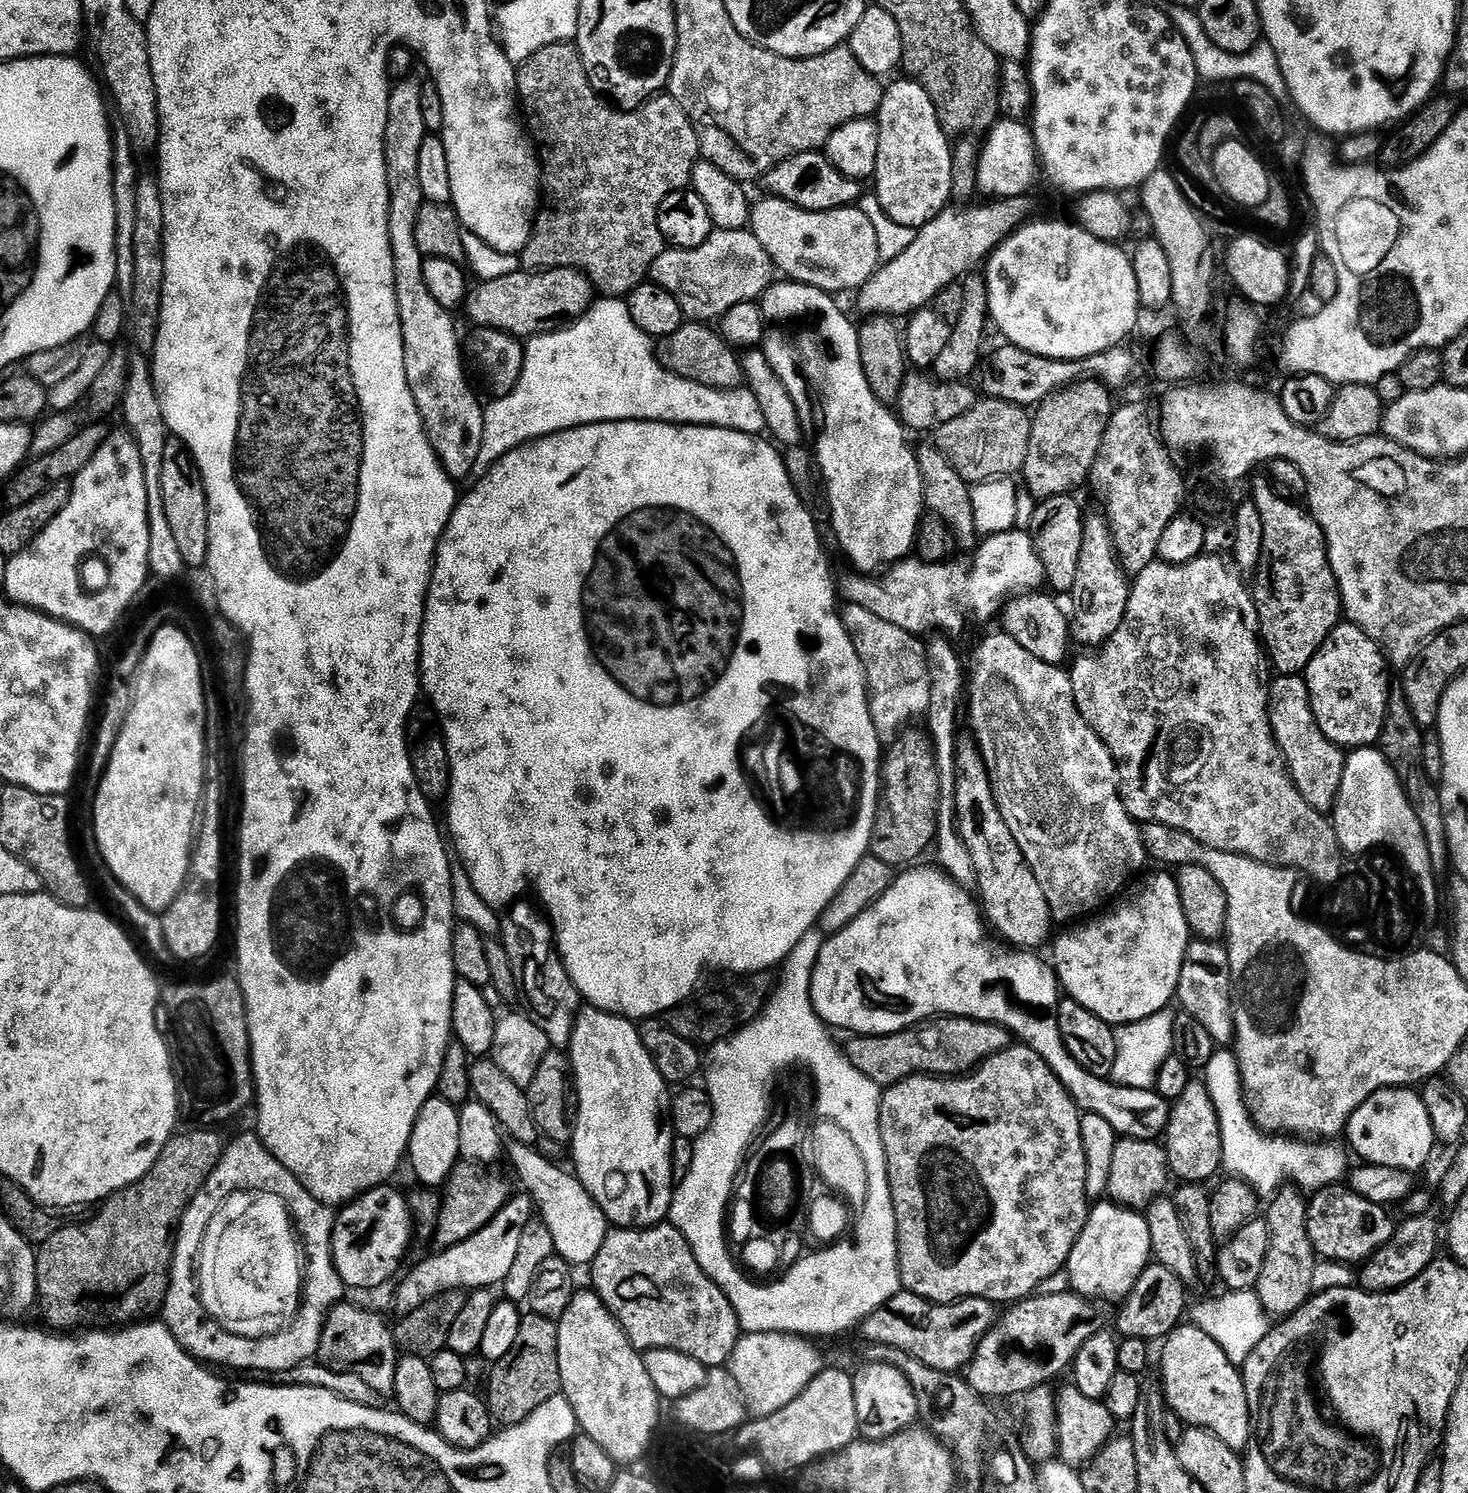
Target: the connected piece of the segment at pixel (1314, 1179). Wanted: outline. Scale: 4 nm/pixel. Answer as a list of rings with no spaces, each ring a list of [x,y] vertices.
[[[1228,1048],[1217,1049],[1211,1056],[1210,1062],[1202,1070],[1202,1079],[1207,1086],[1207,1093],[1214,1102],[1215,1112],[1219,1118],[1219,1128],[1222,1130],[1223,1162],[1221,1167],[1229,1175],[1246,1181],[1262,1198],[1271,1197],[1282,1185],[1283,1178],[1290,1178],[1301,1191],[1314,1193],[1323,1188],[1331,1187],[1339,1183],[1344,1174],[1349,1171],[1348,1160],[1343,1148],[1332,1140],[1309,1140],[1286,1134],[1267,1134],[1255,1124],[1246,1099],[1243,1080],[1240,1074],[1240,1064],[1237,1062],[1235,1053]]]

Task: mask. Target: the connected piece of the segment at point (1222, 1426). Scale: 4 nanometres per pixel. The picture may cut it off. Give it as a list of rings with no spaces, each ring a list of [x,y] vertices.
[[[1192,1322],[1175,1327],[1162,1346],[1164,1349],[1158,1352],[1158,1376],[1167,1407],[1181,1413],[1185,1425],[1205,1428],[1222,1438],[1230,1450],[1243,1453],[1252,1437],[1252,1419],[1241,1369],[1226,1358],[1222,1346],[1218,1346],[1210,1334]]]

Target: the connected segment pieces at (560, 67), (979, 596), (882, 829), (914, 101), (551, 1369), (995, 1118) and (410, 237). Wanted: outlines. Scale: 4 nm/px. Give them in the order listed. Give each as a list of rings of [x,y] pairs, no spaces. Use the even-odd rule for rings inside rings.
[[[572,42],[548,45],[544,49],[538,50],[528,61],[519,65],[516,74],[516,90],[518,104],[522,109],[527,131],[530,133],[533,145],[538,149],[540,175],[542,177],[542,207],[536,213],[532,233],[528,236],[524,251],[519,253],[521,265],[528,270],[579,268],[580,271],[588,273],[593,289],[597,293],[608,298],[627,297],[628,293],[633,292],[640,284],[645,283],[652,264],[666,251],[664,235],[658,230],[658,206],[662,206],[662,202],[672,192],[685,191],[691,185],[692,171],[697,160],[701,159],[698,134],[694,130],[690,118],[682,110],[679,102],[667,94],[657,95],[635,110],[615,112],[611,108],[611,106],[613,107],[611,103],[608,103],[608,105],[600,101],[602,99],[601,93],[593,88],[588,80],[588,73],[582,66],[580,52],[577,50],[575,43]]]
[[[1008,531],[979,541],[972,560],[972,569],[967,572],[953,562],[943,564],[925,564],[919,558],[905,558],[889,567],[883,574],[856,574],[860,576],[839,577],[838,592],[847,603],[862,606],[870,610],[877,618],[891,622],[902,630],[913,634],[925,634],[930,628],[940,628],[945,633],[960,631],[964,626],[964,615],[973,612],[980,620],[988,620],[1003,609],[1006,601],[1015,594],[1023,594],[1045,587],[1046,577],[1042,560],[1038,558],[1036,547],[1032,545],[1031,535],[1027,531]]]
[[[901,731],[887,745],[882,756],[882,803],[872,826],[871,855],[893,866],[912,866],[924,851],[933,847],[938,836],[936,811],[940,808],[940,779],[936,750],[927,731]]]
[[[893,79],[893,84],[889,83],[885,87],[880,103],[876,120],[878,160],[874,194],[882,210],[894,222],[918,230],[949,207],[953,145],[940,124],[930,94],[926,94],[926,90],[918,81],[903,79]]]
[[[521,1315],[518,1338],[506,1358],[495,1361],[486,1376],[486,1399],[493,1421],[504,1428],[526,1422],[542,1402],[561,1395],[562,1374],[558,1366],[557,1321],[545,1316]]]
[[[1010,1046],[984,1061],[971,1074],[964,1074],[959,1078],[917,1074],[892,1085],[891,1088],[883,1089],[880,1097],[880,1133],[886,1154],[888,1185],[894,1202],[900,1283],[903,1291],[913,1292],[923,1300],[933,1300],[935,1304],[953,1304],[956,1300],[973,1296],[993,1301],[1000,1306],[1008,1306],[1013,1302],[1029,1299],[1039,1289],[1036,1288],[1039,1284],[1046,1283],[1059,1272],[1061,1275],[1074,1250],[1074,1242],[1078,1242],[1086,1226],[1090,1211],[1090,1201],[1086,1194],[1086,1154],[1082,1146],[1081,1115],[1066,1086],[1058,1082],[1054,1070],[1050,1070],[1050,1066],[1046,1066],[1046,1062],[1042,1062],[1042,1058],[1034,1054],[1034,1050],[1023,1046]]]
[[[412,78],[401,80],[388,94],[388,117],[384,123],[384,168],[388,171],[388,233],[394,254],[398,314],[406,350],[406,378],[410,382],[414,402],[424,423],[424,433],[432,443],[436,457],[446,470],[446,474],[460,482],[463,481],[463,476],[472,476],[474,462],[478,462],[478,450],[482,450],[485,405],[480,404],[479,398],[472,393],[472,388],[464,377],[466,360],[462,355],[462,336],[456,333],[456,324],[452,321],[453,313],[438,306],[438,302],[434,302],[433,296],[430,295],[430,290],[426,290],[426,278],[422,278],[422,266],[426,257],[418,250],[418,242],[414,242],[414,226],[418,222],[422,206],[426,203],[422,186],[418,182],[418,157],[424,137],[429,135],[425,119],[422,118],[421,85],[417,82],[415,84],[414,81]]]

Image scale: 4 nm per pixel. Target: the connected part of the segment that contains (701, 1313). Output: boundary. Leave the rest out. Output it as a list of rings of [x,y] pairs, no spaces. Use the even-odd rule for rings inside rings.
[[[672,1223],[657,1224],[655,1228],[613,1227],[606,1242],[602,1242],[602,1250],[592,1259],[590,1271],[591,1287],[636,1349],[678,1350],[678,1354],[698,1358],[707,1369],[725,1367],[731,1360],[734,1346],[742,1335],[740,1319],[726,1294],[698,1266],[692,1247]]]

